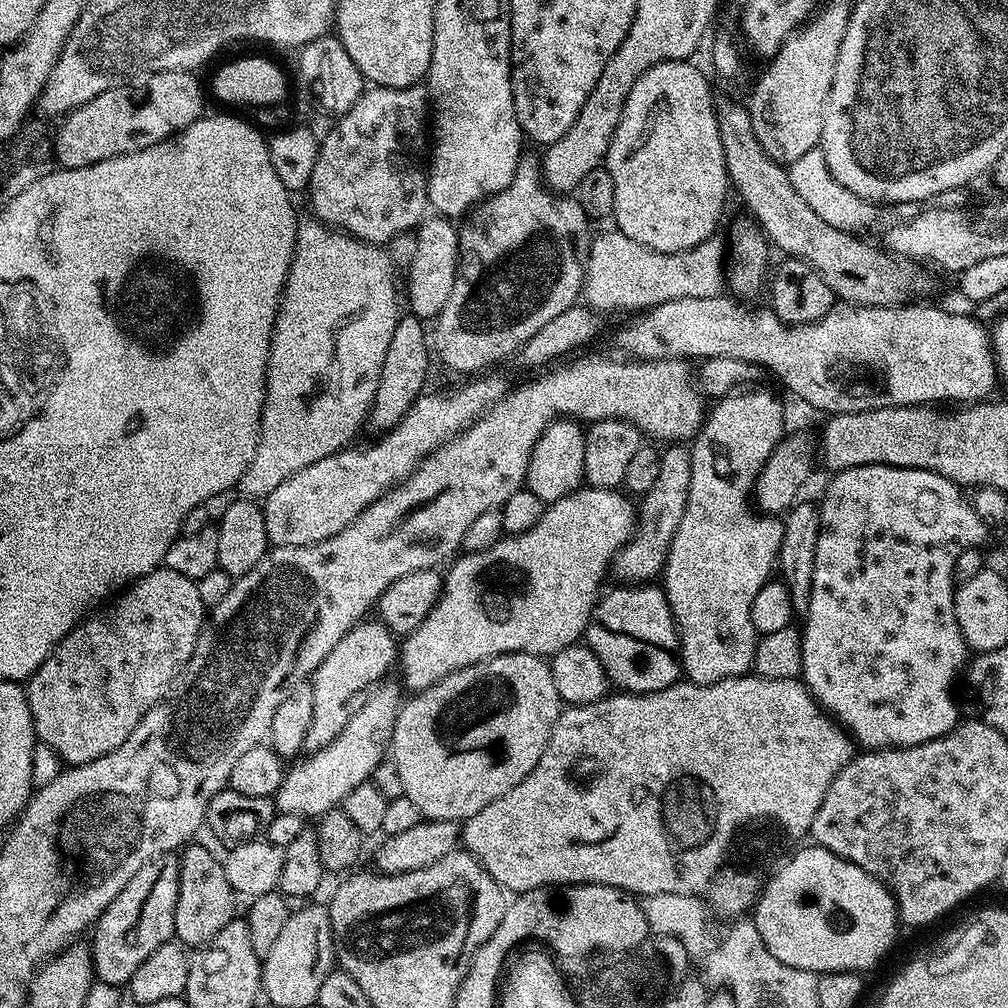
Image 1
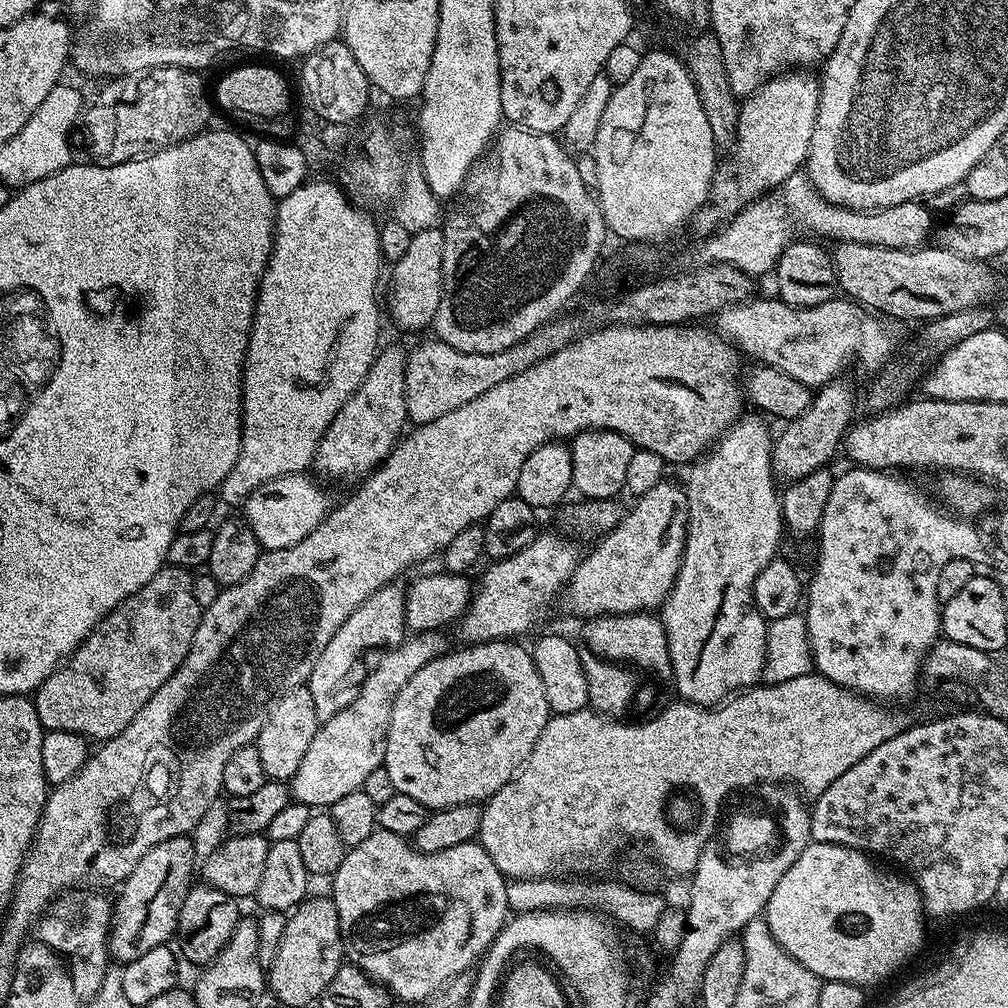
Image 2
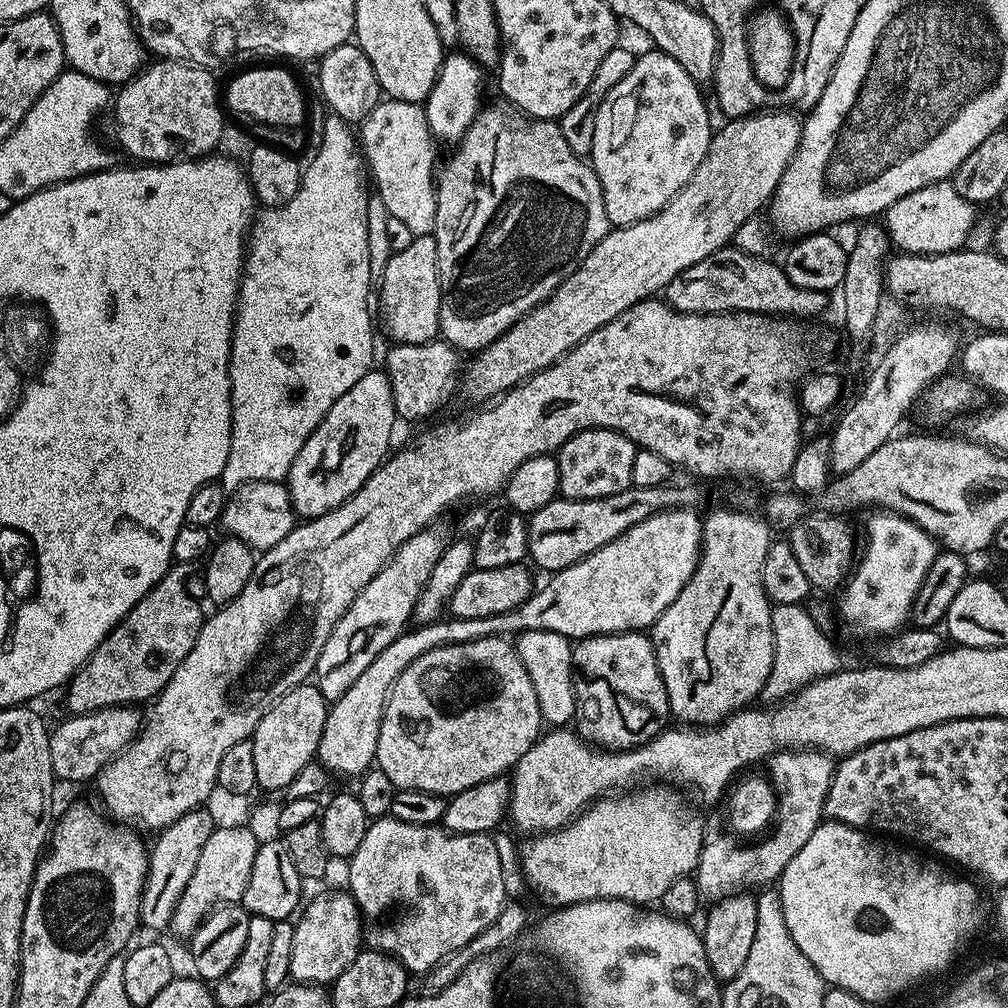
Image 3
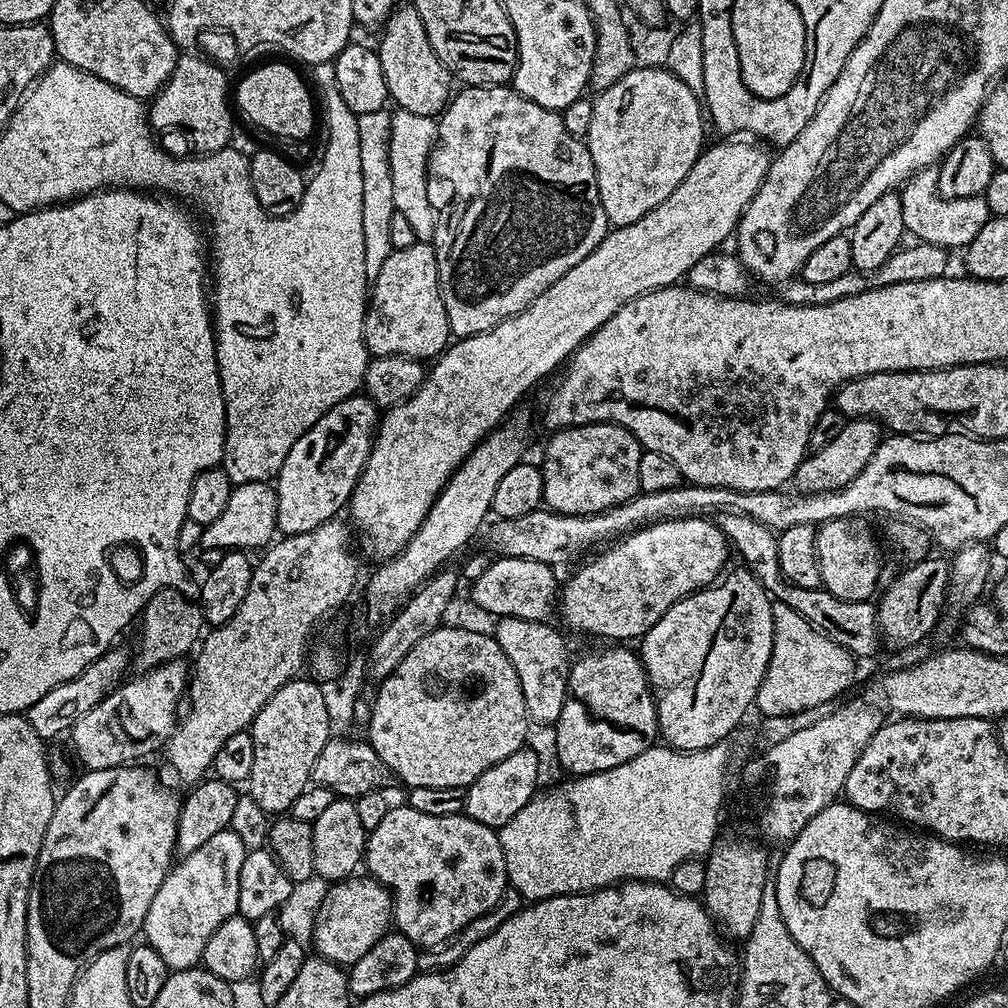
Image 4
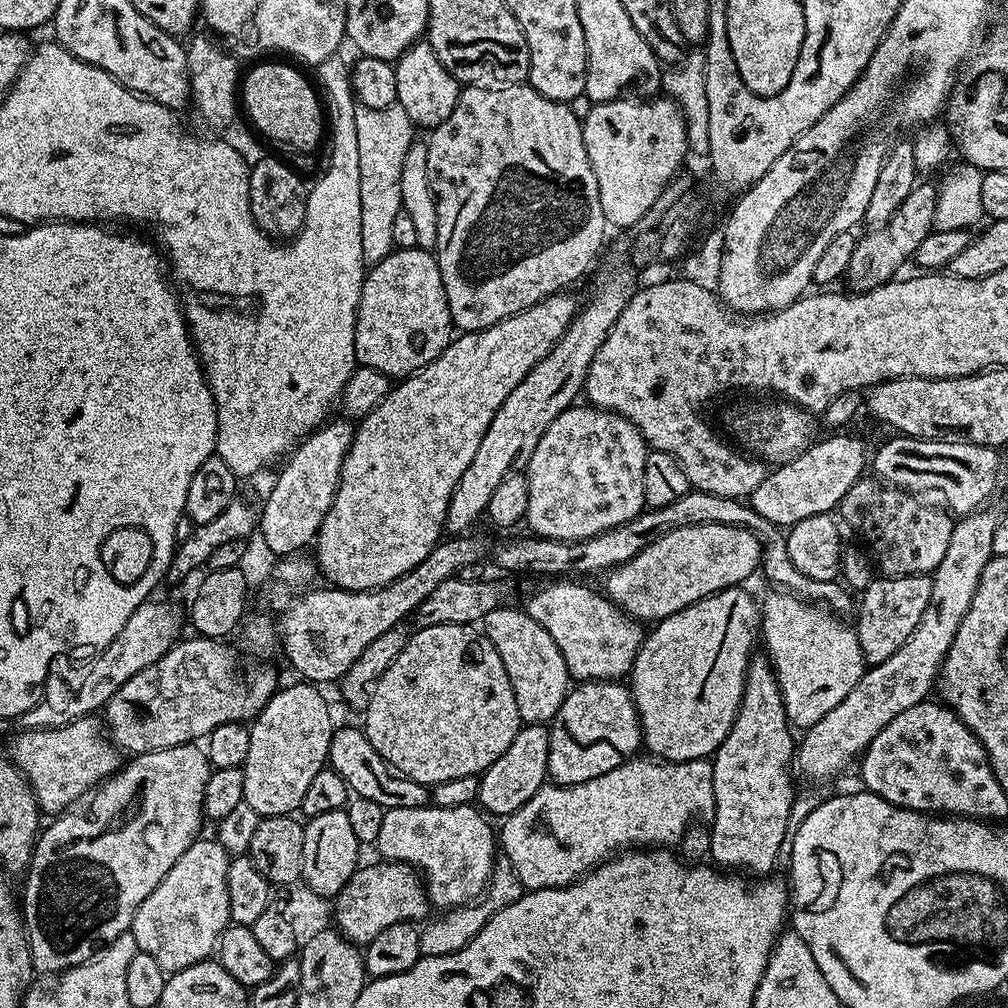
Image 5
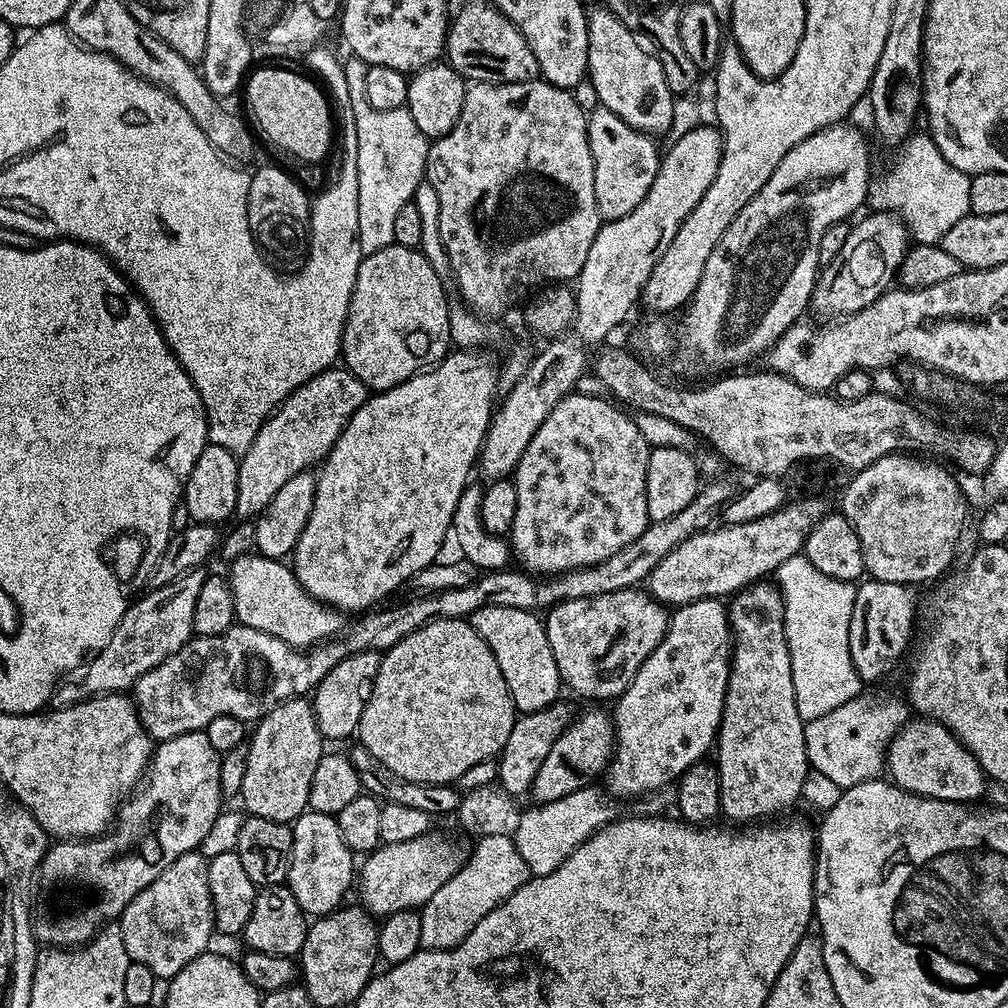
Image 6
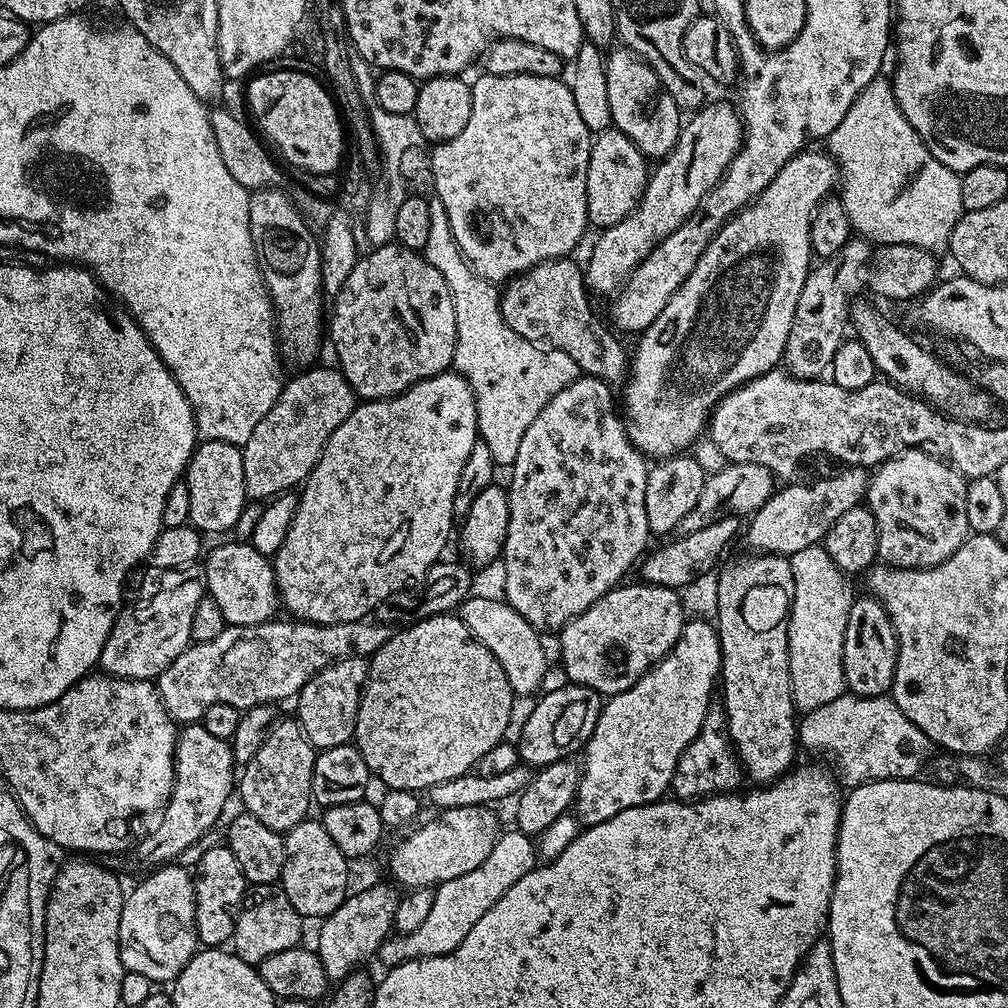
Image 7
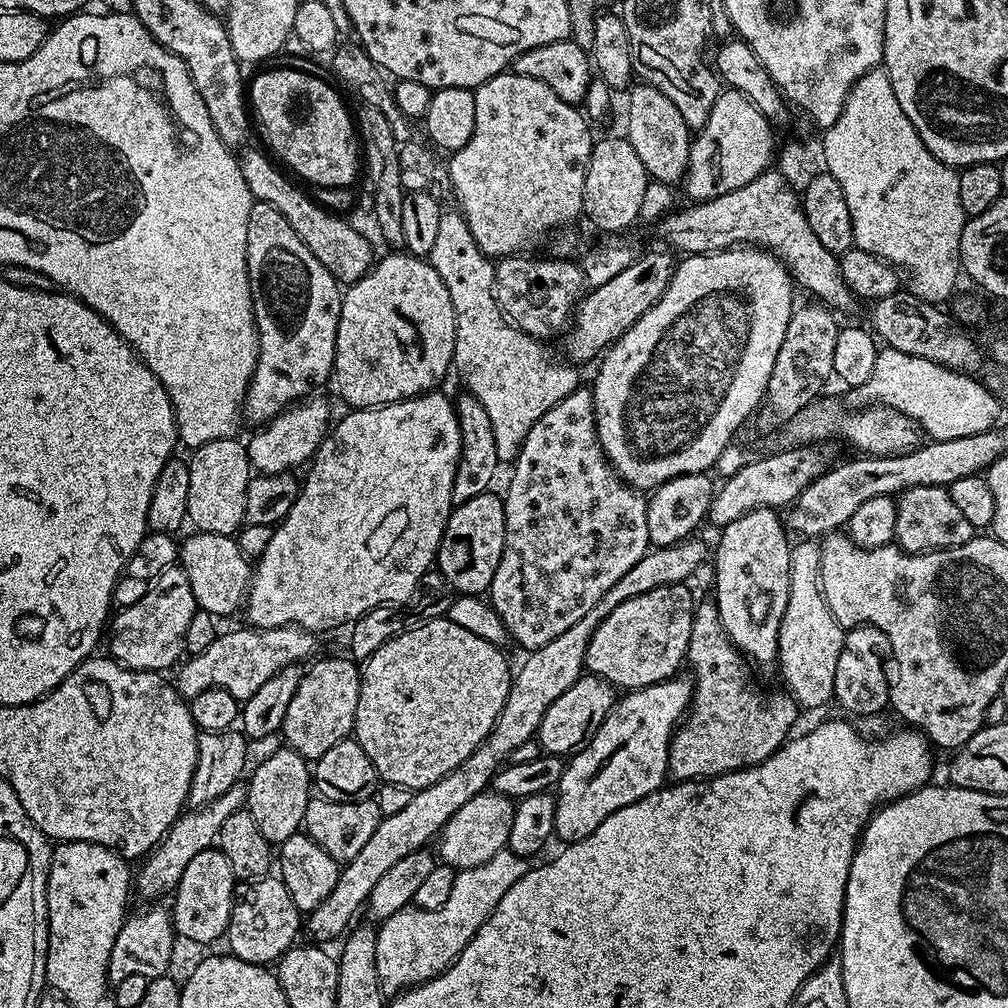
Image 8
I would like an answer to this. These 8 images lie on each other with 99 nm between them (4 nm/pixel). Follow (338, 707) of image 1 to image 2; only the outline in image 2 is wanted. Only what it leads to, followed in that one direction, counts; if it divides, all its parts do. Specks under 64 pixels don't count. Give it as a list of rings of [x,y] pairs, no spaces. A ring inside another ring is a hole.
[[[393,582],[382,586],[326,642],[326,650],[318,654],[318,662],[314,662],[314,670],[310,670],[306,686],[310,690],[310,698],[314,698],[317,716],[324,718],[329,715],[330,710],[337,707],[340,695],[343,694],[344,688],[351,689],[353,686],[359,686],[365,678],[366,663],[364,659],[371,654],[375,648],[387,650],[395,648],[406,638],[406,625],[404,623],[404,611],[406,610],[406,598],[404,597],[405,589],[399,588],[399,583]]]

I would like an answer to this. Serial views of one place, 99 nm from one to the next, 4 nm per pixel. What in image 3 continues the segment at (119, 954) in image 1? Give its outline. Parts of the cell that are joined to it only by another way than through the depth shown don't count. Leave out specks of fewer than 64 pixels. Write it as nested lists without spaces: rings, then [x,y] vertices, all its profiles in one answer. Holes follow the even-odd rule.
[[[203,807],[195,808],[192,812],[182,814],[182,818],[178,818],[170,826],[159,829],[156,845],[151,845],[148,856],[148,877],[144,883],[144,893],[140,896],[140,922],[146,929],[153,928],[154,931],[160,932],[169,927],[172,922],[172,915],[178,906],[178,898],[182,898],[182,890],[186,890],[186,886],[190,882],[190,878],[194,878],[194,866],[198,866],[198,858],[202,854],[202,846],[206,846],[206,842],[210,838],[210,834],[215,832],[217,825],[212,821],[211,815]]]

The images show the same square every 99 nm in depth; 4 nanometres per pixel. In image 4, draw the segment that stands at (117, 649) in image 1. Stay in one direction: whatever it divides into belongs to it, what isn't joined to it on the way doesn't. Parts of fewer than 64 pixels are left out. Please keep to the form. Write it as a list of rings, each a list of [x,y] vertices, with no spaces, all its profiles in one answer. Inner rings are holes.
[[[157,588],[155,594],[149,597],[138,617],[139,624],[140,633],[136,636],[134,664],[137,664],[137,669],[140,670],[156,668],[160,664],[169,664],[172,660],[187,657],[187,652],[193,651],[194,645],[201,639],[206,628],[199,603],[186,599],[178,590],[170,588]]]

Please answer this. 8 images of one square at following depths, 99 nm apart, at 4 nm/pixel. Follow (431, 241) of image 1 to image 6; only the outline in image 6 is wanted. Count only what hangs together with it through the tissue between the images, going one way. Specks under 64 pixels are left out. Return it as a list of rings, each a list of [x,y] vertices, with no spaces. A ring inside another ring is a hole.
[[[393,243],[361,259],[354,294],[340,343],[343,367],[373,393],[385,392],[437,364],[448,355],[452,339],[448,325],[450,299],[444,293],[445,281],[434,274],[434,266],[415,248]]]

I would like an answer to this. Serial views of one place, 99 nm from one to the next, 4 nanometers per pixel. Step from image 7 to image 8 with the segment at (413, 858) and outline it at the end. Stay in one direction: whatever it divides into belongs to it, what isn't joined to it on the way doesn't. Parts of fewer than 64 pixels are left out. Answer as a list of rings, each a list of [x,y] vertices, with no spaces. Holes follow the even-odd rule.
[[[491,790],[479,792],[474,798],[470,798],[470,802],[466,802],[466,806],[462,806],[462,810],[458,810],[458,814],[454,814],[454,818],[449,819],[443,830],[438,833],[439,859],[457,870],[490,862],[494,854],[507,849],[515,813],[516,804],[511,796]]]

